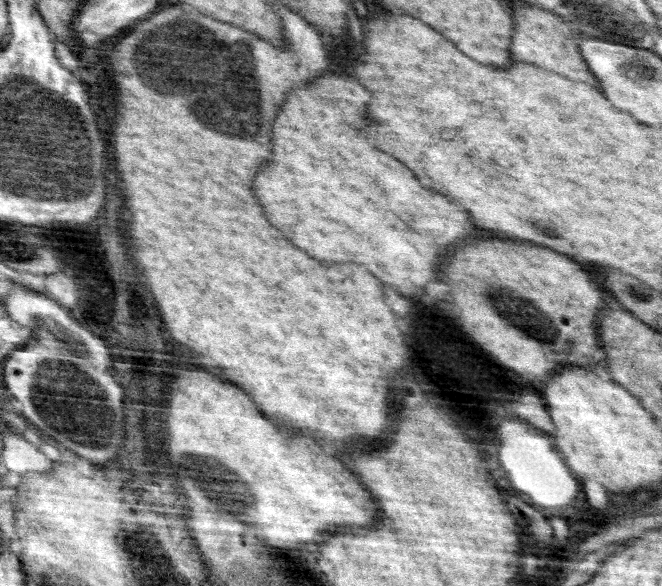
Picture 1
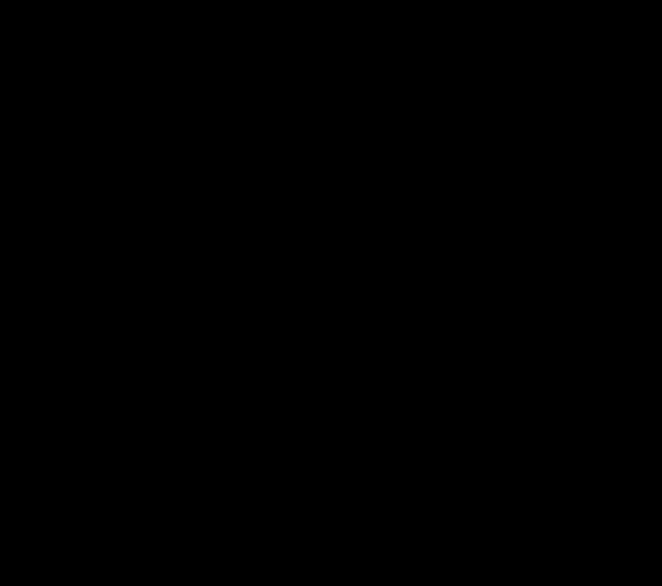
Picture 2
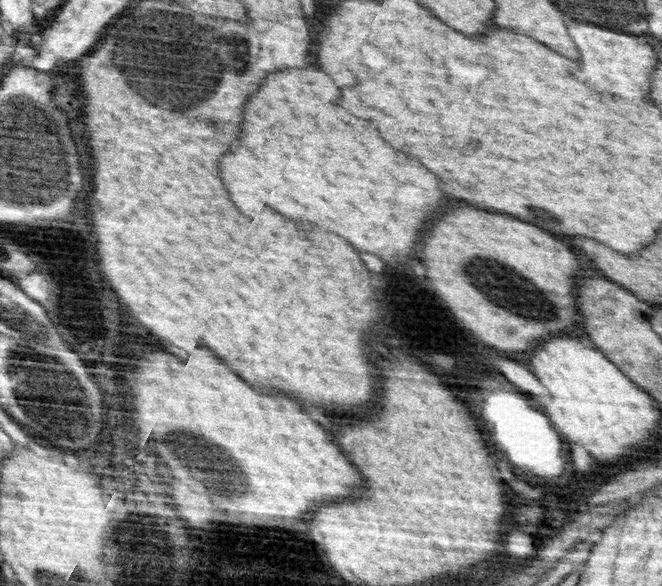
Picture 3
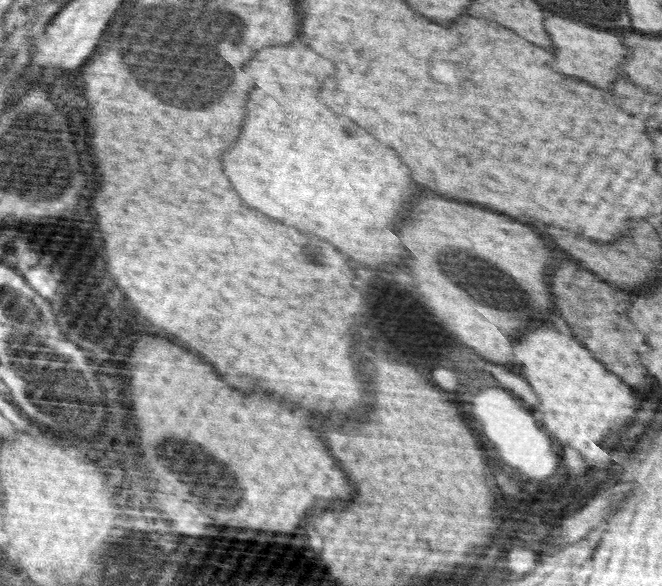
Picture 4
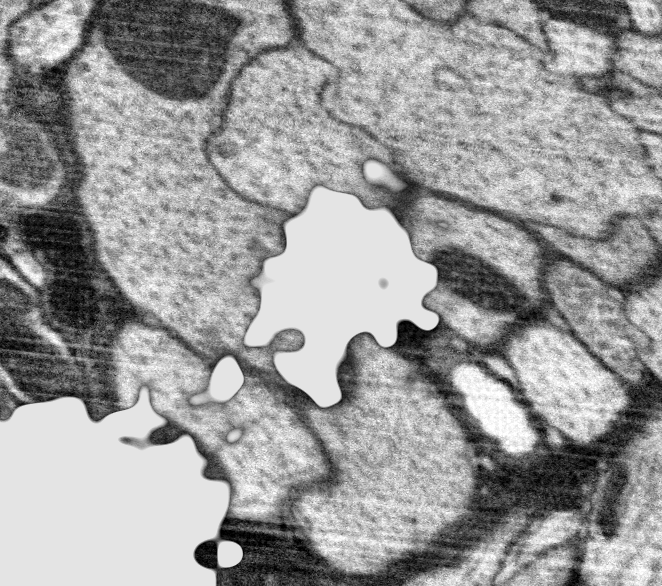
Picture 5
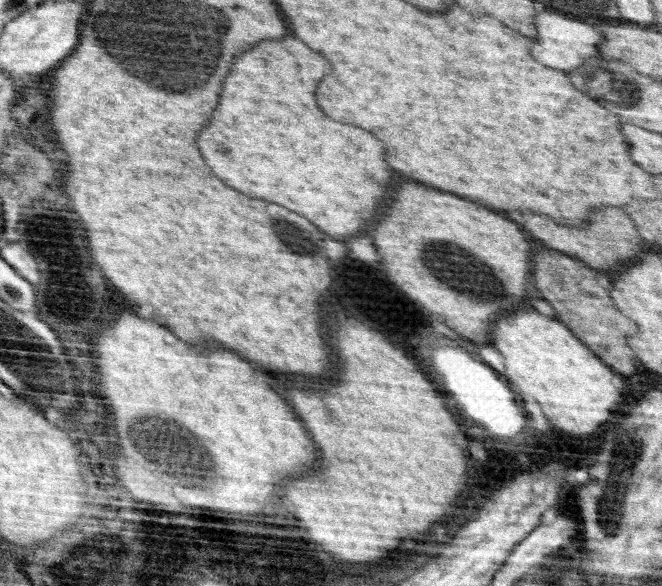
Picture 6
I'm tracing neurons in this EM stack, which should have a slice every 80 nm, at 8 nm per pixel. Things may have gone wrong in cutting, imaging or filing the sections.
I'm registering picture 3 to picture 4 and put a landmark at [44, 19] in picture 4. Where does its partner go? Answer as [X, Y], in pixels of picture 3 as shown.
[32, 20]

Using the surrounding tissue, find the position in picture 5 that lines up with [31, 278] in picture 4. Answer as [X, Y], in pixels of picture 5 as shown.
[24, 270]

